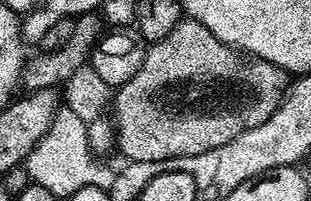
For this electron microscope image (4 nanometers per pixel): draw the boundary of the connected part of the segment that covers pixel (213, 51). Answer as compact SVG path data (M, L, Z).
M181 18L170 37L162 37L162 41L149 46L142 69L138 69L138 73L115 92L115 146L118 149L120 146L125 160L133 163L181 159L218 149L246 133L246 129L254 129L269 119L284 102L289 86L289 72L278 65L218 41L218 37L196 19Z

